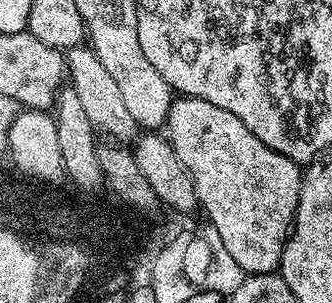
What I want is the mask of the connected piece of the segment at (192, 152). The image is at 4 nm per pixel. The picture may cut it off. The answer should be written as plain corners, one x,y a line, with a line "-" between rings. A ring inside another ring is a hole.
177,95
173,99
166,125
166,139
172,145
174,154
178,154
182,166
186,166
194,182
196,203
202,212
204,208
210,227
218,230
222,246
230,250
230,258
242,266
245,274
276,272
280,267
284,244
292,231
292,219
296,216
301,165
278,154
278,150
270,150
270,146
246,130
245,124
239,118
234,118
230,110
222,110
222,106
214,106
214,102
193,96

